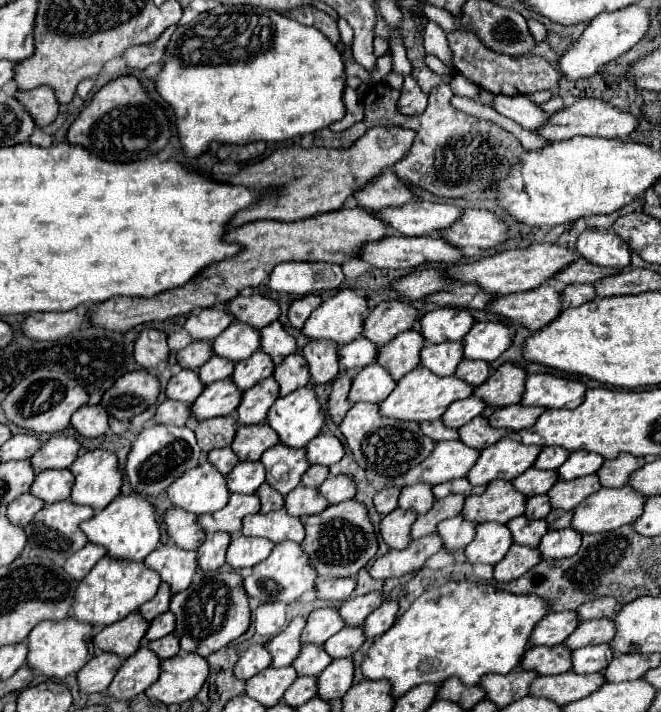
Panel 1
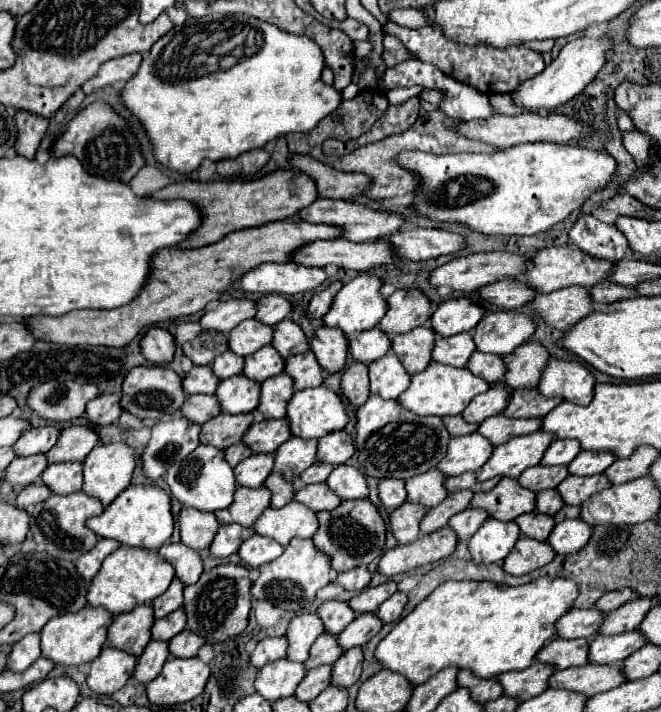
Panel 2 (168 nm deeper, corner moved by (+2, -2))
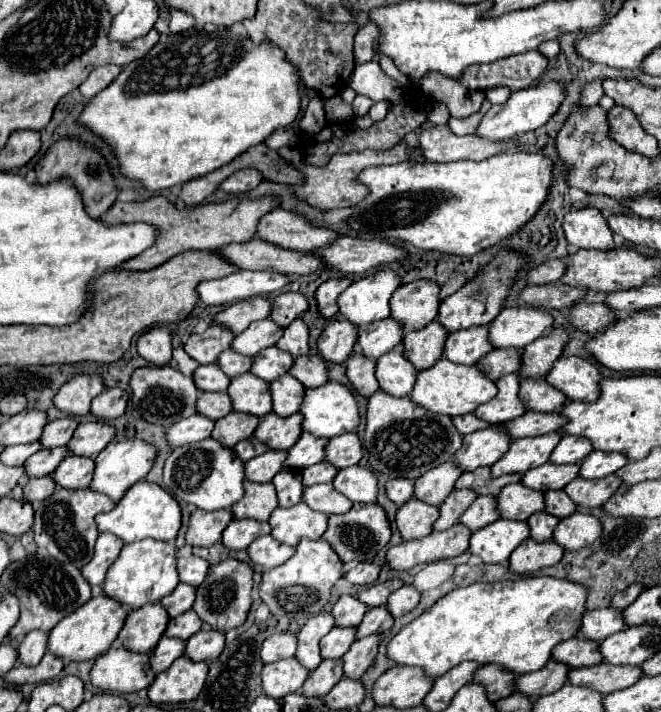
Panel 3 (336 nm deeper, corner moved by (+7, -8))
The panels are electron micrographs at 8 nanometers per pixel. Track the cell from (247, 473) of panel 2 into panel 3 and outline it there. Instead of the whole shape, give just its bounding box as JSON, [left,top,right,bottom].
[246,450,286,482]

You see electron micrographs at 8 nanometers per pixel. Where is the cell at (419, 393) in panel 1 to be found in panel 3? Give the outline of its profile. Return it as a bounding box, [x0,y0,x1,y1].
[412,358,498,416]

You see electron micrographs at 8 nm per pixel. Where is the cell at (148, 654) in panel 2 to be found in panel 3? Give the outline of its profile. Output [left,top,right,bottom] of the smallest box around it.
[150,634,186,674]

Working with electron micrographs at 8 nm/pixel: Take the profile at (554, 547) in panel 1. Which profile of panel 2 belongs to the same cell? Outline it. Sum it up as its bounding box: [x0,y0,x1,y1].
[547,518,591,556]

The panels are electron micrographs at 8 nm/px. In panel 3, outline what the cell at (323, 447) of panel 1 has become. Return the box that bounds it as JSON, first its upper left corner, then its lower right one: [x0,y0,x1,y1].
[326,432,362,468]

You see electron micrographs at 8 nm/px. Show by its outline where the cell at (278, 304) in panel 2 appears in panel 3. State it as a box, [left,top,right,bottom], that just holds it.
[270,292,308,328]

